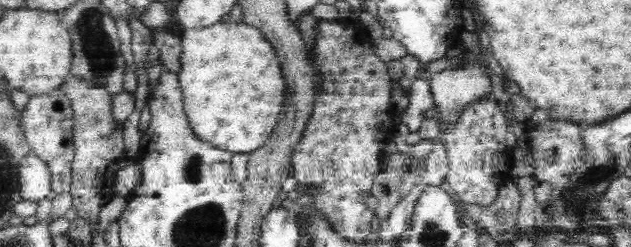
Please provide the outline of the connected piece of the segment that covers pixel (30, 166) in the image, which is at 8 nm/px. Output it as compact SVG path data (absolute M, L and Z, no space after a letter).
M28 152L17 167L18 191L21 200L37 204L51 192L48 166L32 152Z

